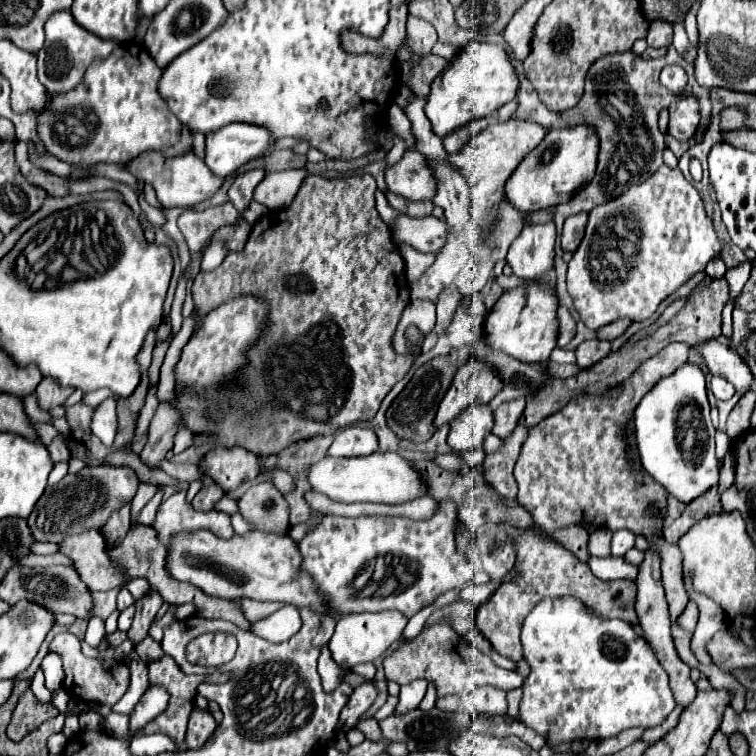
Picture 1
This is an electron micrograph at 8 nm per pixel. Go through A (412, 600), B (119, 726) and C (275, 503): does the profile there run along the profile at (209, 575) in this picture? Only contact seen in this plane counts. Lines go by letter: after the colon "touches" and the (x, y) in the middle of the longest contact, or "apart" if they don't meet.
A: touches (311, 577)
B: apart
C: touches (271, 532)

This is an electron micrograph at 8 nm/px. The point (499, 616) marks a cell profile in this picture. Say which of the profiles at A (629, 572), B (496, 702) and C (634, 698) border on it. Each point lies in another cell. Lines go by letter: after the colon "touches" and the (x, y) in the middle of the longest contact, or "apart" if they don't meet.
A: touches (606, 580)
B: apart
C: touches (572, 596)

